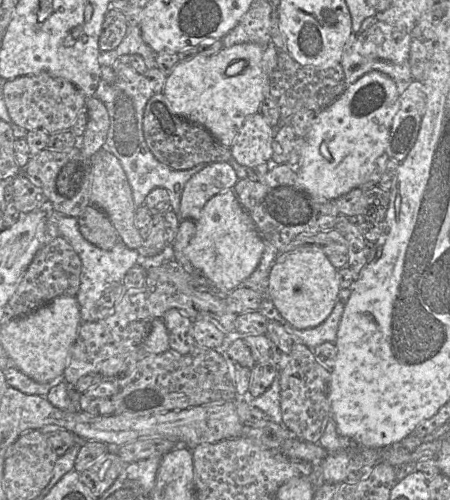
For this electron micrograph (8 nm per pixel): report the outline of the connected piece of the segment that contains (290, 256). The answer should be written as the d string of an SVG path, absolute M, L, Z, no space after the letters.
M294 249L281 253L272 264L269 297L280 315L297 329L323 323L339 300L340 285L336 268L319 249Z

